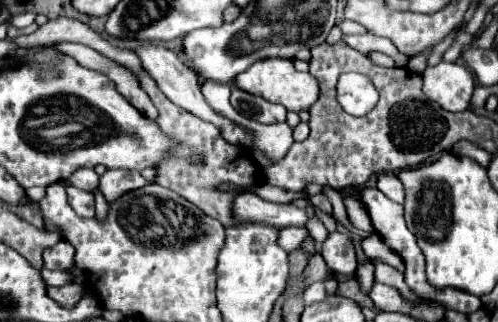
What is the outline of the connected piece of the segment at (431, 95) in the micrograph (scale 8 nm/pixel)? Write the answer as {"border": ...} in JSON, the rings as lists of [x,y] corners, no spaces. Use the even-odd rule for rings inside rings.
{"border":[[[440,62],[424,70],[424,94],[428,100],[438,102],[444,110],[462,112],[470,106],[474,76],[460,62]]]}

